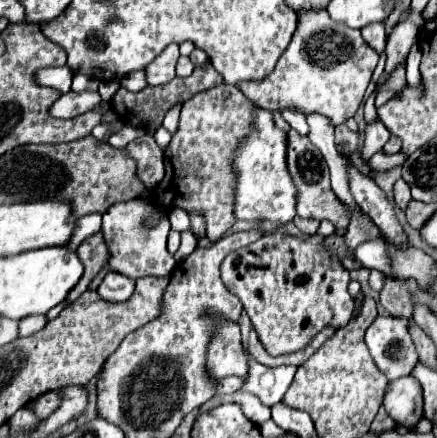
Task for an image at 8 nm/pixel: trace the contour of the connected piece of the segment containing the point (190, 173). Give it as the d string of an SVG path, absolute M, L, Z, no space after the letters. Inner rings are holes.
M222 83L184 103L178 129L164 149L166 175L160 185L152 189L156 207L160 207L164 215L174 209L184 209L186 213L200 211L206 219L206 235L212 243L222 239L236 223L232 215L232 167L228 167L228 163L232 163L236 143L248 135L248 123L252 123L252 101L234 85Z

